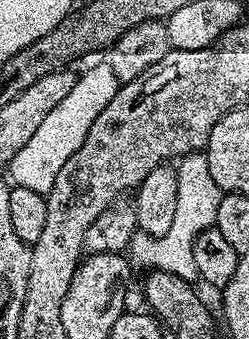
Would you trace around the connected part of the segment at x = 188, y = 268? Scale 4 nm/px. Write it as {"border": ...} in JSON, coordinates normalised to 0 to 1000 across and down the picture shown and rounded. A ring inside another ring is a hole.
{"border":[[[831,451],[751,454],[747,463],[719,469],[707,516],[715,519],[715,614],[699,614],[699,652],[683,658],[683,676],[667,684],[667,696],[631,702],[554,684],[530,702],[522,761],[542,782],[550,773],[594,796],[683,802],[699,814],[731,814],[751,832],[783,835],[795,811],[779,791],[779,708],[811,681],[863,670],[892,566],[876,543],[859,543],[859,519],[843,519]]]}

